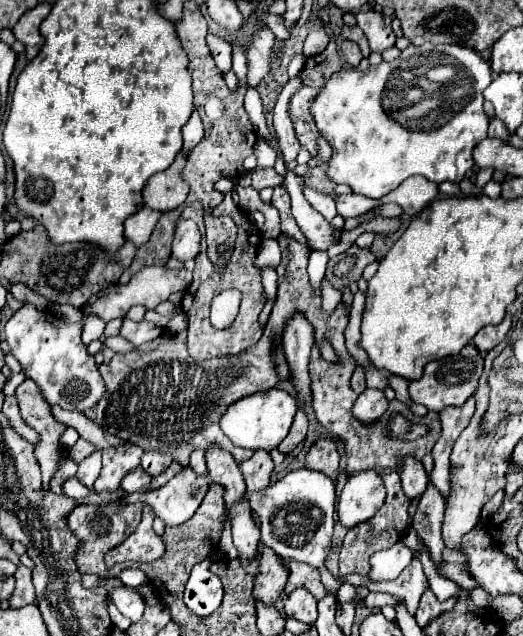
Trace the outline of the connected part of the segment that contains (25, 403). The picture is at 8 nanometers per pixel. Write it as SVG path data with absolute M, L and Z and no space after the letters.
M26 378L16 388L16 398L18 398L20 414L22 414L24 422L30 428L34 428L40 436L40 442L36 442L36 456L38 456L38 462L42 464L44 492L48 492L50 480L58 472L60 456L64 454L64 446L62 446L60 438L62 438L66 426L52 418L50 406L42 400L42 396L32 380Z

